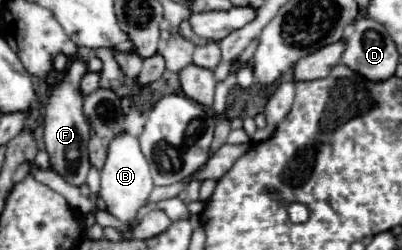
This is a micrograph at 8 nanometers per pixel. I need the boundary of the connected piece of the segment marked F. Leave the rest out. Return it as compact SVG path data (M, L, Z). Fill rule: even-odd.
M73 61L63 77L63 81L53 89L47 111L45 111L45 151L49 155L49 165L71 185L85 185L87 173L91 169L87 157L87 141L89 141L89 123L83 115L83 97L79 95L79 81L87 73L85 63Z

